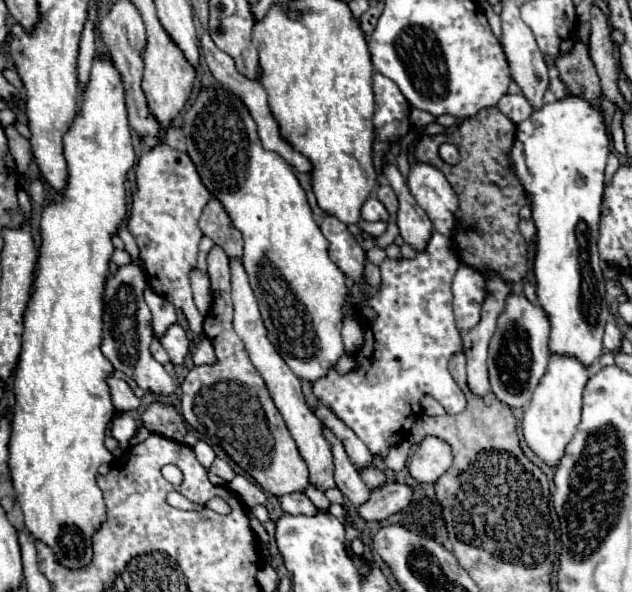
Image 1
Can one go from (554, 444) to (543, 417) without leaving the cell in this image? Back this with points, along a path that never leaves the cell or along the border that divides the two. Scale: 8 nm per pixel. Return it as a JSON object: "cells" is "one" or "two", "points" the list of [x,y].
{"cells":"one","points":[[538,434]]}

